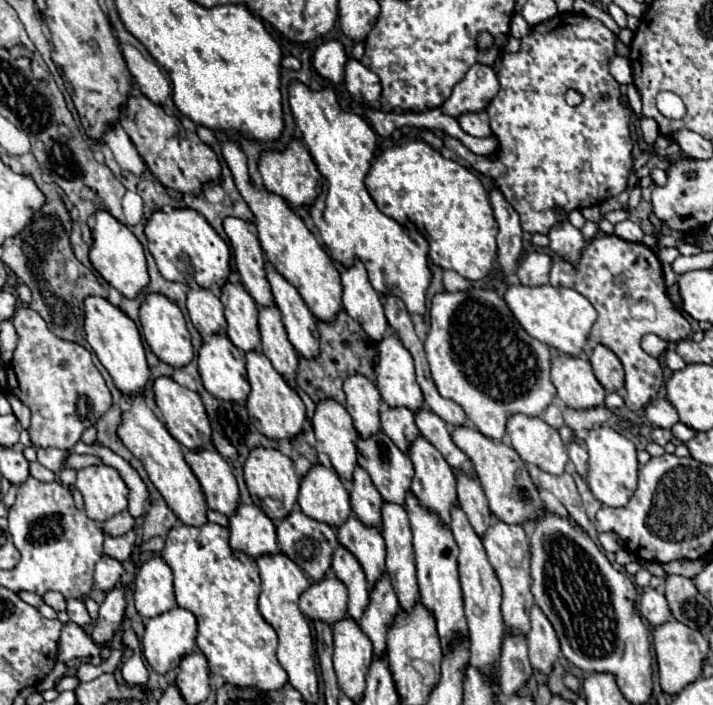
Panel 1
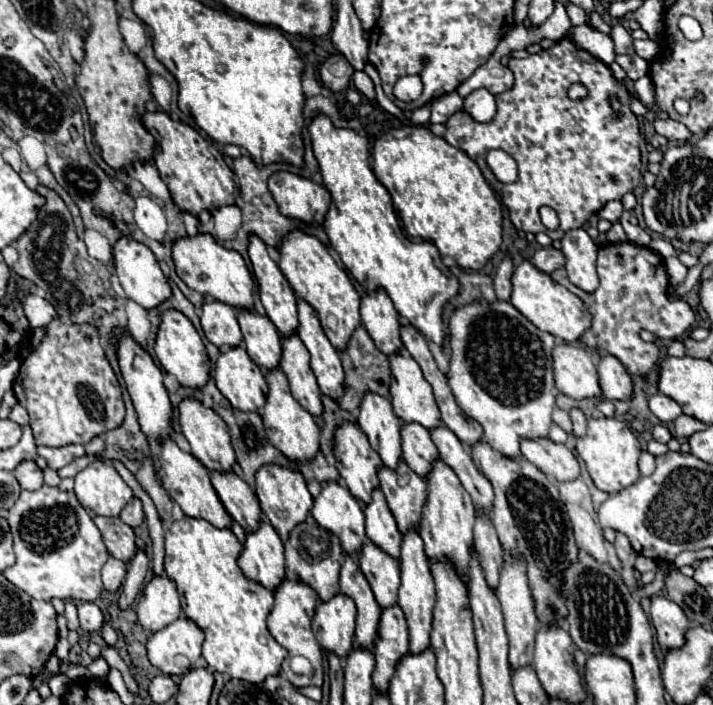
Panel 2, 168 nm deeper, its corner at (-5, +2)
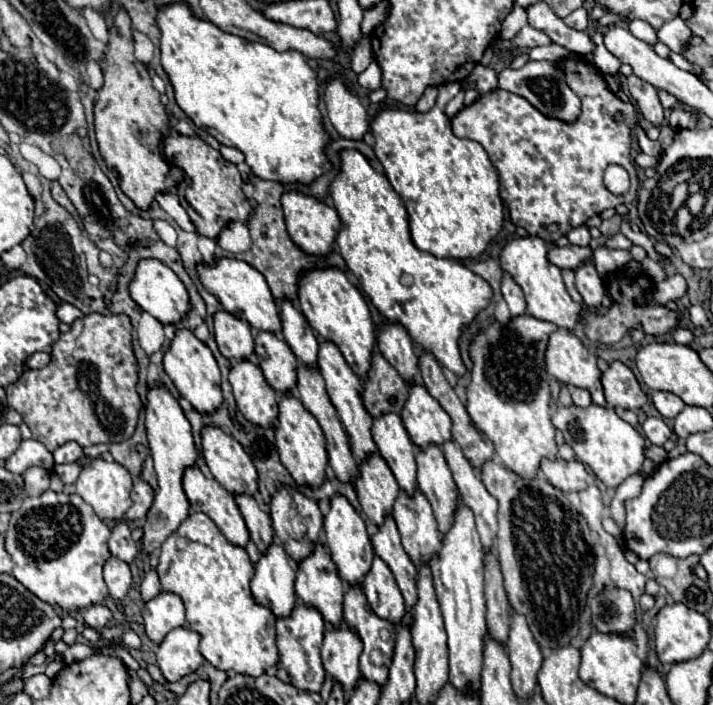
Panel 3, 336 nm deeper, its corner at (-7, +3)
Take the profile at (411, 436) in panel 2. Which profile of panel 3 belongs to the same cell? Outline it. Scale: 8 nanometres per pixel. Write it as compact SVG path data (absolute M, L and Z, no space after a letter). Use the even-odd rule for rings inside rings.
M434 443L420 449L416 455L416 465L418 489L428 497L436 513L438 527L444 533L444 529L448 529L448 521L452 521L452 505L456 505L456 483L446 465L442 449Z

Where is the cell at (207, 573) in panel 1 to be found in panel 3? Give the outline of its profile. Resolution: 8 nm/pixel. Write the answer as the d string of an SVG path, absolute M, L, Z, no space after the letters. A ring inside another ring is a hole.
M190 513L180 527L164 541L160 547L158 559L158 575L164 591L172 591L182 597L186 605L186 621L190 629L202 635L200 653L206 661L210 661L220 671L236 671L250 677L260 677L270 667L274 667L280 659L276 647L276 633L274 633L274 613L256 603L250 591L250 577L252 577L252 561L244 547L230 543L216 523L204 513Z

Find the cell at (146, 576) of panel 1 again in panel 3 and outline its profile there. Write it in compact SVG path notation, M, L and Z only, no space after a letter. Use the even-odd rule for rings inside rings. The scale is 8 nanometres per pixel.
M160 591L154 599L146 601L142 617L144 617L146 635L154 643L160 643L172 629L186 625L184 603L180 595L170 591Z

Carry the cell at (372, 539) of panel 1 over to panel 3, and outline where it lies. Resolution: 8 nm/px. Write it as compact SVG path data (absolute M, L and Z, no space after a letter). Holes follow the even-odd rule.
M374 557L362 587L372 605L372 611L378 617L384 617L388 621L400 621L404 617L404 597L396 585L390 567L380 557Z

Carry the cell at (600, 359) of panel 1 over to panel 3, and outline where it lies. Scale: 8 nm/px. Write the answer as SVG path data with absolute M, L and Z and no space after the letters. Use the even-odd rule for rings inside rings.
M620 361L610 363L608 371L602 373L602 387L604 387L604 395L610 407L636 411L648 401L634 373Z

